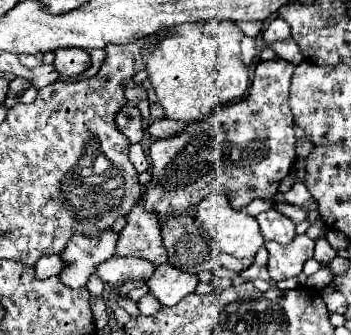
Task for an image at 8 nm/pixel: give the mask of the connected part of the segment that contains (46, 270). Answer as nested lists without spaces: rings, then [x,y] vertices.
[[[59,255],[43,257],[43,259],[39,259],[39,263],[35,263],[35,277],[49,279],[49,277],[61,273],[61,269],[63,269],[63,263],[61,263]]]

